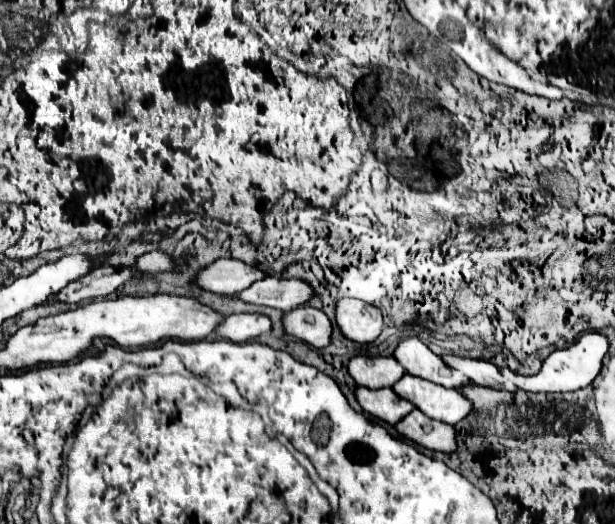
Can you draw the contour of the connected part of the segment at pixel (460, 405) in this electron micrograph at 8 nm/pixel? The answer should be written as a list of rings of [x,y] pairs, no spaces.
[[[404,374],[392,386],[392,390],[400,398],[412,402],[428,418],[438,420],[438,422],[446,422],[446,424],[460,422],[470,412],[470,406],[472,406],[470,400],[466,400],[456,390],[436,386],[432,382],[426,382],[422,378],[414,378],[410,374]]]

